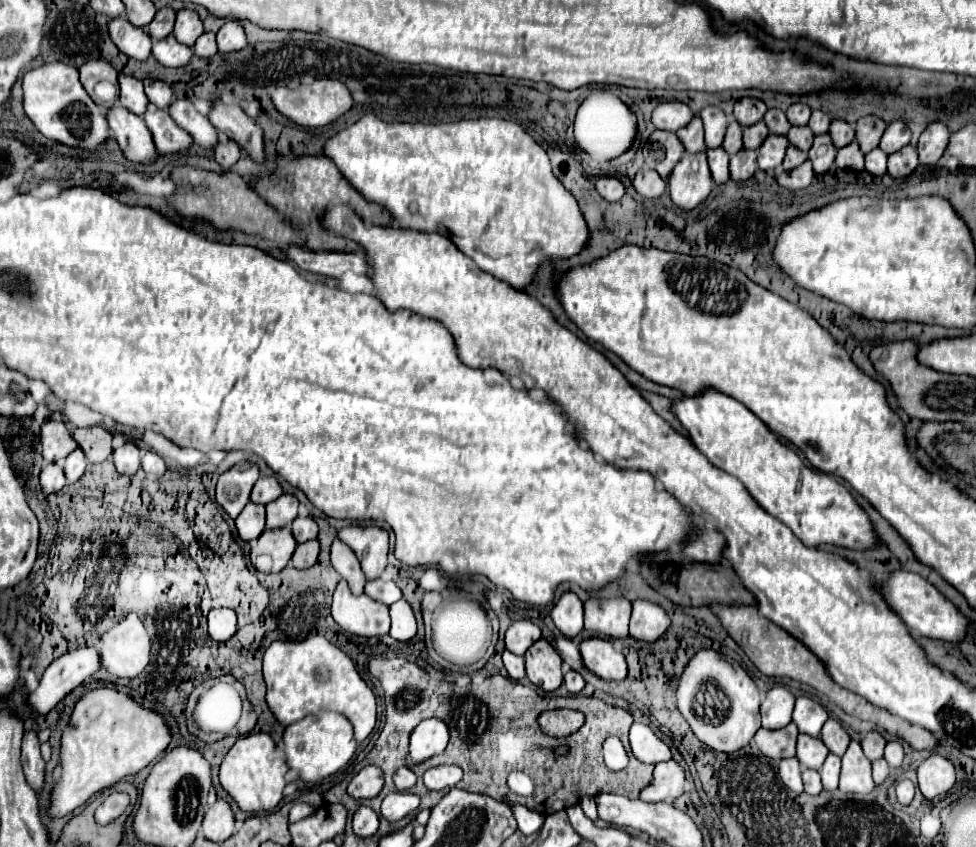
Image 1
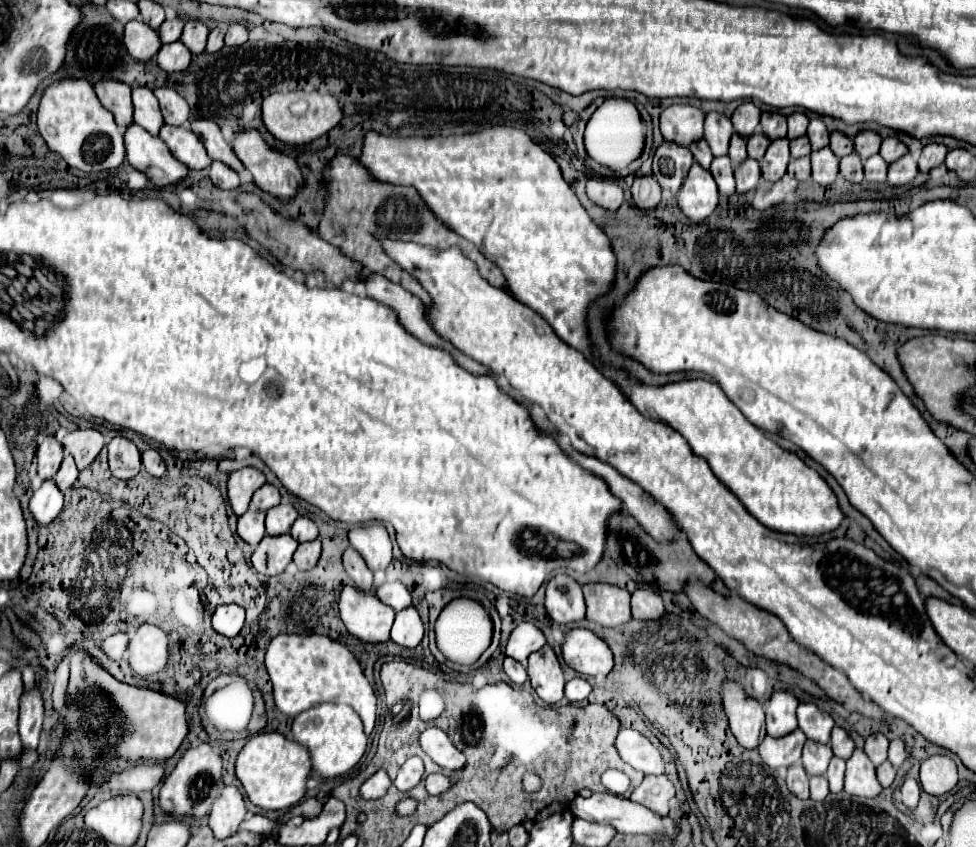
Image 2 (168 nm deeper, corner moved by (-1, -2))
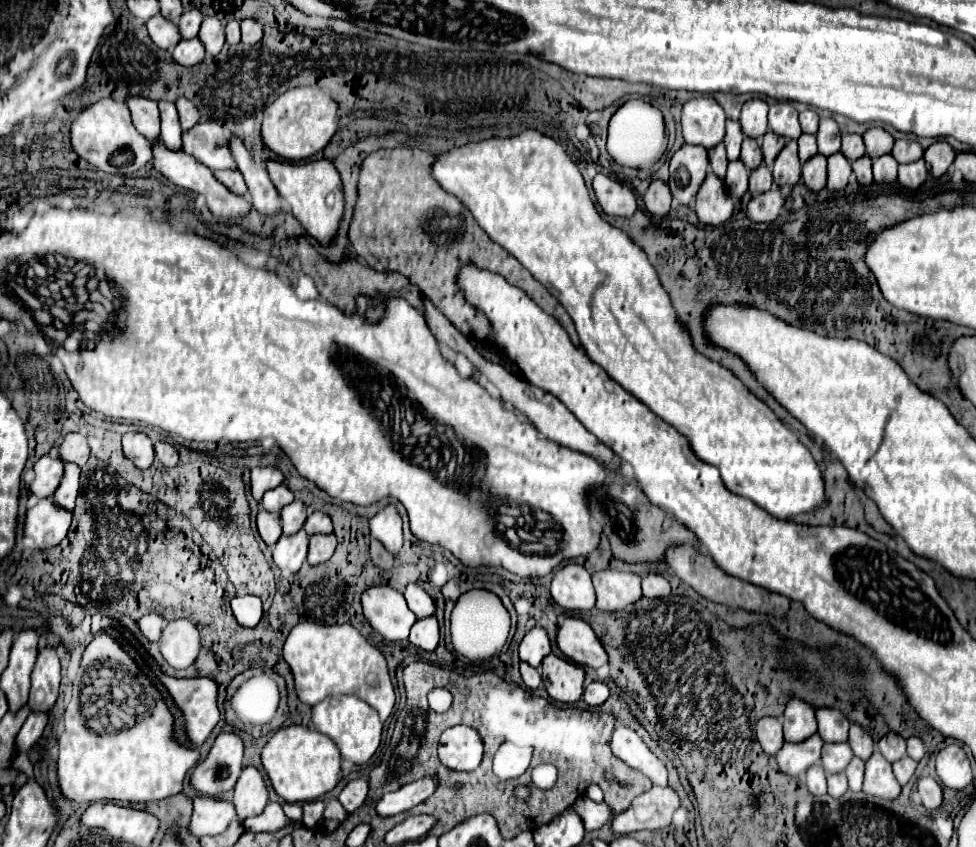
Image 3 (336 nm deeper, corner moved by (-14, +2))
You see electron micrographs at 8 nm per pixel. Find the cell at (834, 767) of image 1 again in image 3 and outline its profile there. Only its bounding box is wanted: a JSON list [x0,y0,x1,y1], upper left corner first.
[844,757,864,791]

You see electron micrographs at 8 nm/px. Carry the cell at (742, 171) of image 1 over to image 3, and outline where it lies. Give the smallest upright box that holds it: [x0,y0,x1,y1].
[750,165,774,193]

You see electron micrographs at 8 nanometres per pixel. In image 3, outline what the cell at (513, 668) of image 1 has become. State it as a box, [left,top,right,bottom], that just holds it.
[520,663,542,689]

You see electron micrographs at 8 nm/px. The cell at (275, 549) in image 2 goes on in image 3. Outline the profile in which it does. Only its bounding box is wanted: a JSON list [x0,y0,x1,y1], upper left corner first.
[274,529,308,573]

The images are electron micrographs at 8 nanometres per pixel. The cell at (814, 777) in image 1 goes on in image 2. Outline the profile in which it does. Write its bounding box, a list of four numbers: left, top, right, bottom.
[811,775,829,801]

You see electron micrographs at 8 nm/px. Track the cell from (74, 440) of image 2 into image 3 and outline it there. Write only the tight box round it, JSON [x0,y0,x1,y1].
[60,433,90,467]

